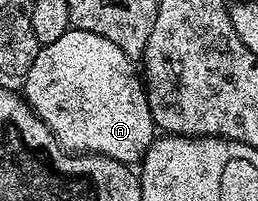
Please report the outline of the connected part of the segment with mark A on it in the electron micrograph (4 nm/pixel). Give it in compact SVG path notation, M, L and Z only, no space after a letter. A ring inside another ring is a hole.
M69 28L55 43L41 46L31 71L23 78L23 96L35 115L53 132L57 142L68 152L78 155L94 153L100 157L110 157L133 167L140 162L155 139L155 126L149 97L145 93L142 74L135 66L134 58L123 55L115 43L95 35L95 31Z

